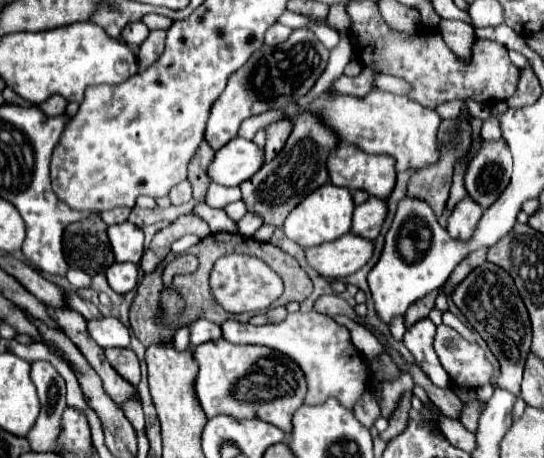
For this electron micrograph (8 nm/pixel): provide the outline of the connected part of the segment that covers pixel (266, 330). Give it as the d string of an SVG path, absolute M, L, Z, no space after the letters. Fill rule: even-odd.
M295 312L295 314L289 314L279 324L263 324L263 326L253 326L249 322L243 324L237 320L225 320L221 324L221 332L223 332L223 338L233 344L261 344L295 358L295 362L305 372L307 384L309 384L305 404L321 404L329 396L333 396L343 406L353 408L367 386L367 380L369 380L367 366L363 362L363 356L351 342L349 330L345 326L335 324L325 314Z

